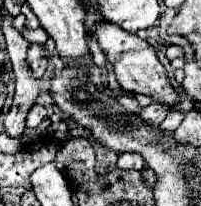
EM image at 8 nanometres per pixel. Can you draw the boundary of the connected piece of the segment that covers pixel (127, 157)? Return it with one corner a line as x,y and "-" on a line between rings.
121,154
117,160
119,168
135,168
135,170
143,170
145,168
145,160
139,154

